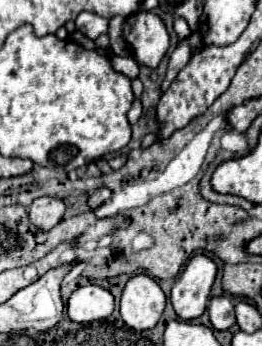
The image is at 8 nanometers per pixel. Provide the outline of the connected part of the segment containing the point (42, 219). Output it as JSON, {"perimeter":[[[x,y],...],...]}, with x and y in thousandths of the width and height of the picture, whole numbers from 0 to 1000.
{"perimeter":[[[156,566],[134,572],[111,595],[111,642],[149,665],[195,665],[240,630],[240,613],[248,590],[233,572]]]}

